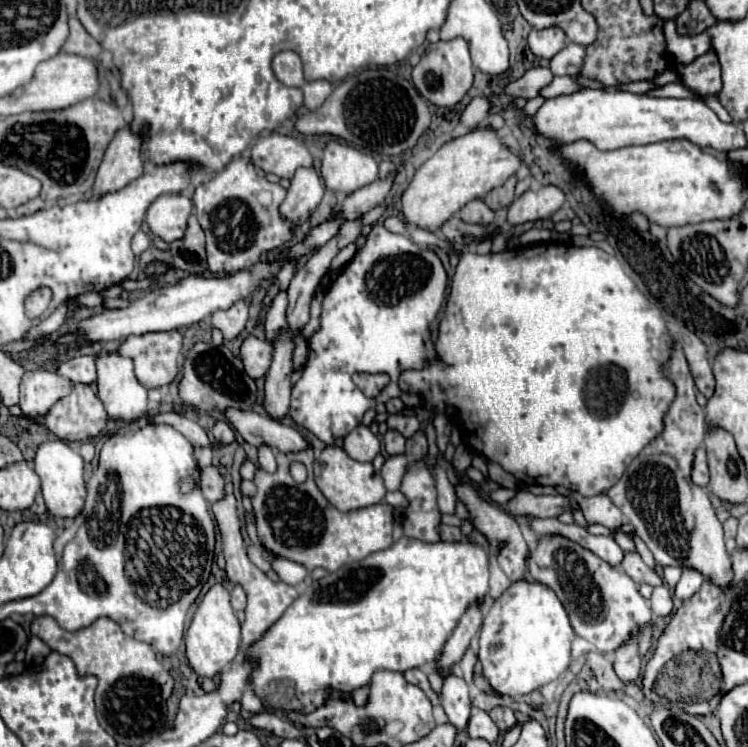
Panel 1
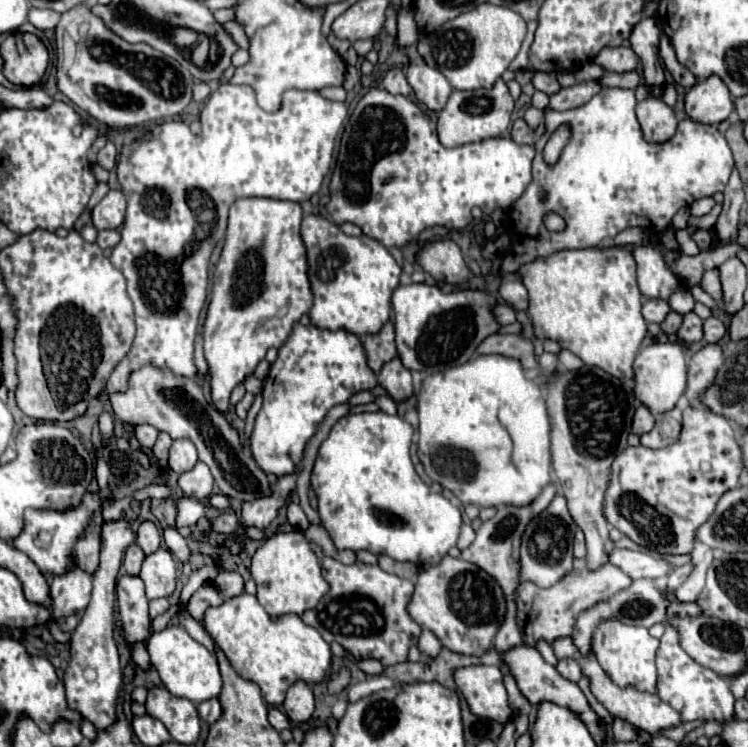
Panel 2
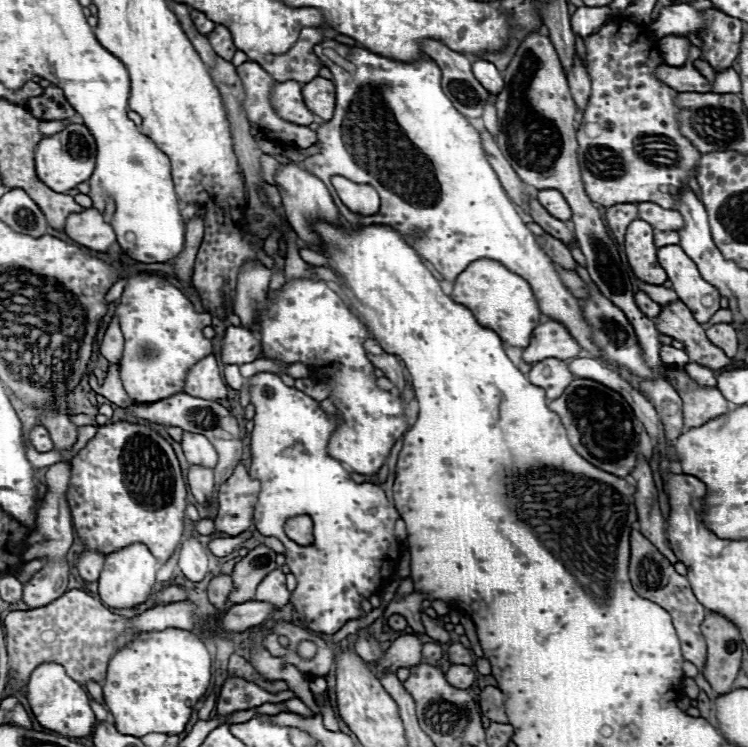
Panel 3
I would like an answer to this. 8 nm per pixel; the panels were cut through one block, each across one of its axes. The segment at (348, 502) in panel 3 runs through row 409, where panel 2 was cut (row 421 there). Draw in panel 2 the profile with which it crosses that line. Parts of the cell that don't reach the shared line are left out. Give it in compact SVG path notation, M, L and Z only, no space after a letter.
M296 324L286 344L278 350L276 362L264 380L264 404L250 434L250 450L256 464L274 476L294 472L302 460L306 442L314 436L326 412L346 402L358 390L376 386L376 374L366 366L366 354L358 336L346 330L322 330Z

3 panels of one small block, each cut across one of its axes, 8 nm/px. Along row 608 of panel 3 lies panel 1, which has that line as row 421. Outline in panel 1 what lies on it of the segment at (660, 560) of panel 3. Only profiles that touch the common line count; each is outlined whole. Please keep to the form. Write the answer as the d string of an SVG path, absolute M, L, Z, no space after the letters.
M678 344L666 364L666 372L670 380L674 380L678 392L666 414L666 428L658 440L638 454L626 474L606 494L624 512L634 532L646 542L658 566L698 568L698 572L714 580L714 584L728 584L732 568L730 554L724 548L722 524L716 518L708 494L690 480L694 452L706 436L706 420L696 402L696 386Z

